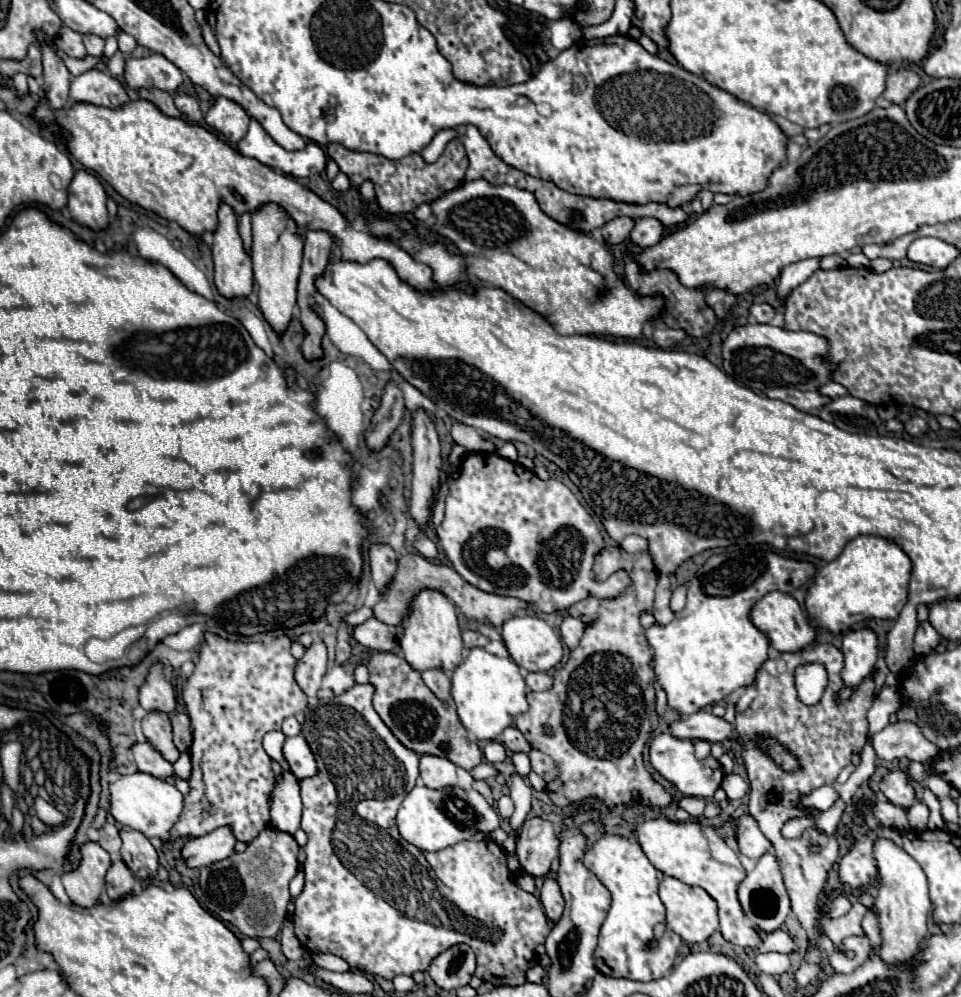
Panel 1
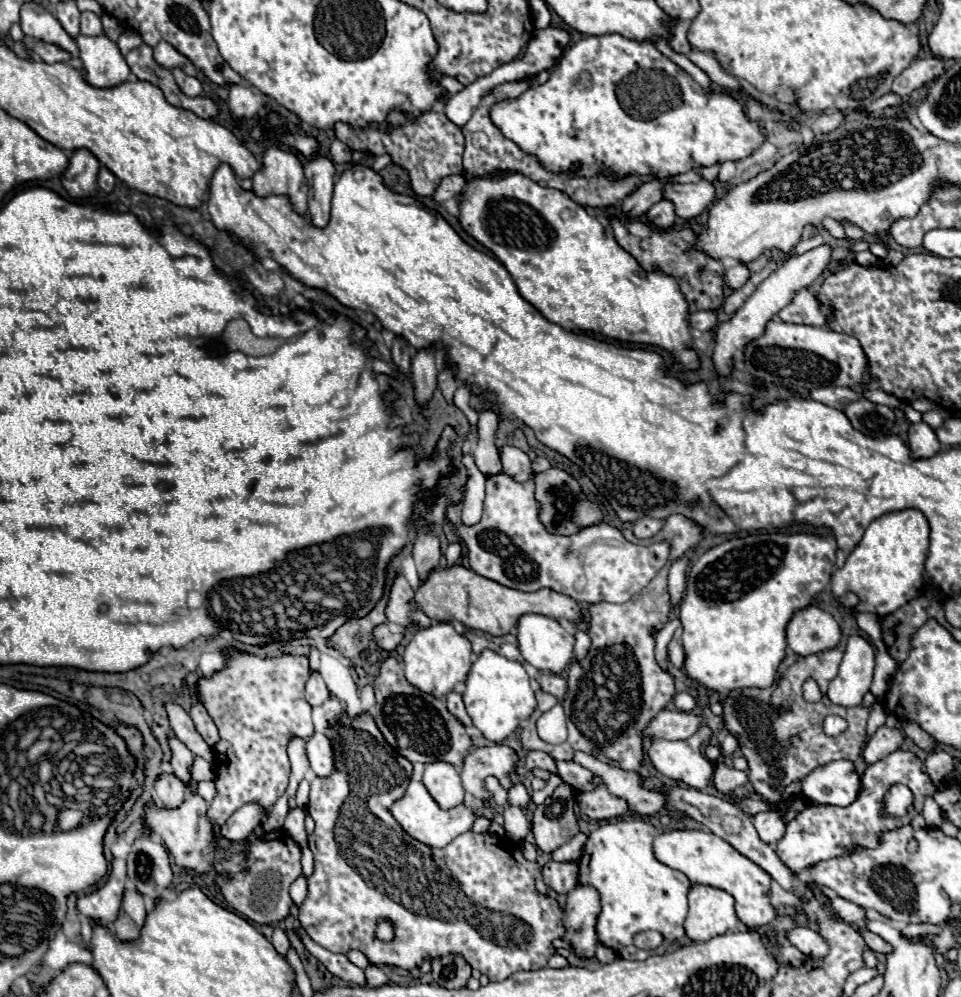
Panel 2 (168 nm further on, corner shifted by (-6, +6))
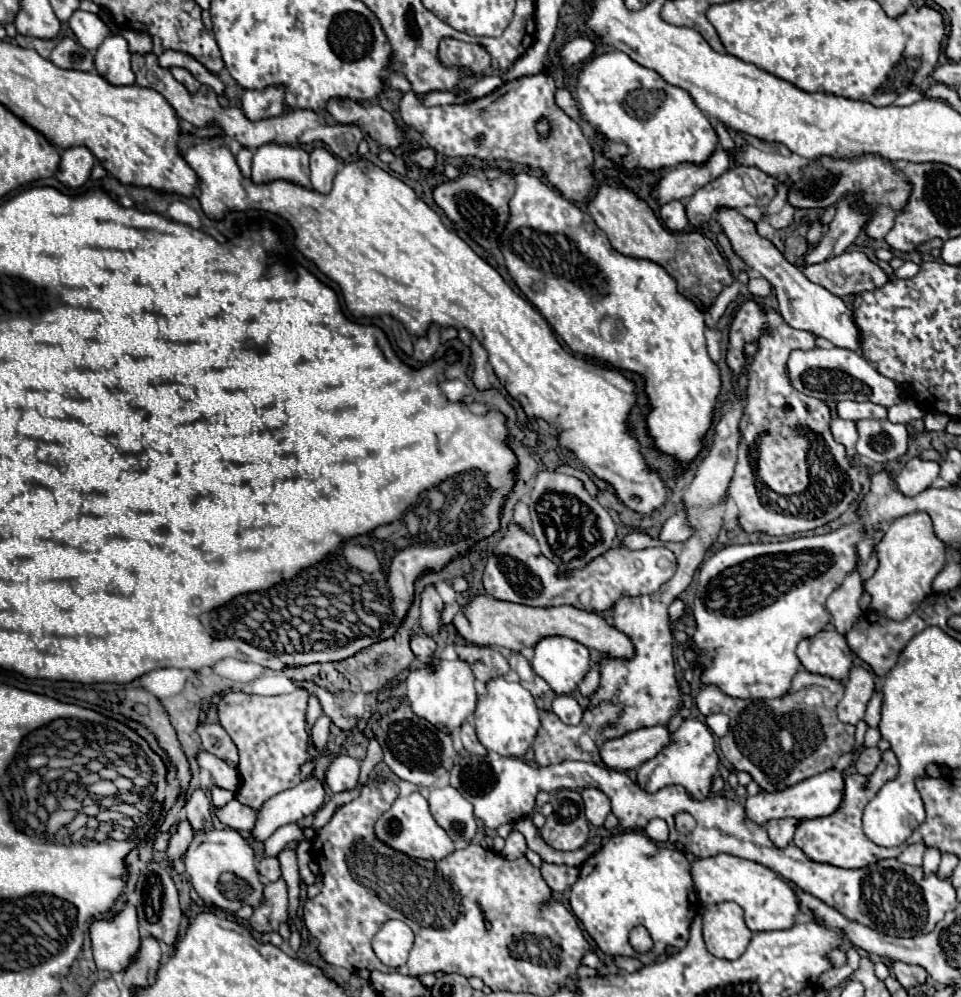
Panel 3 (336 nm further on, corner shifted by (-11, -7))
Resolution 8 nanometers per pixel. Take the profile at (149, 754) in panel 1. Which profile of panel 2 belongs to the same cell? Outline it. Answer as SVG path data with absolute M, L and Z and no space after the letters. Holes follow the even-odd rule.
M168 771L160 773L160 777L156 779L154 789L156 789L158 801L162 805L168 805L168 807L180 805L180 801L184 801L184 797L186 797L184 783L174 773L168 773Z

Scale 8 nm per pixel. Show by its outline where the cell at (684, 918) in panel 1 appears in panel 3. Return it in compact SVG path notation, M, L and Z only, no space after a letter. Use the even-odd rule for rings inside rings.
M735 902L713 904L703 914L703 938L707 950L717 958L739 958L753 938L743 920L743 908Z

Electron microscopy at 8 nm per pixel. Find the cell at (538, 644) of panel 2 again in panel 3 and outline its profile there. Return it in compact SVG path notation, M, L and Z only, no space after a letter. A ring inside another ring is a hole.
M543 638L535 646L533 670L555 694L571 694L589 672L589 650L571 638Z

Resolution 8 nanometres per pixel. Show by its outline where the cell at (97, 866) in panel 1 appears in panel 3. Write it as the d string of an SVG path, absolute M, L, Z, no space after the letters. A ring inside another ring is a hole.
M129 904L111 918L95 920L89 934L97 968L111 974L127 970L141 946L137 914Z

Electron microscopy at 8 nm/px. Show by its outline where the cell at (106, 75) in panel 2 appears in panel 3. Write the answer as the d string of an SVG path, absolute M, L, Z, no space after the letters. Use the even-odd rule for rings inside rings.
M109 36L97 48L95 54L95 68L97 72L115 86L135 84L135 74L129 64L129 46L123 36Z

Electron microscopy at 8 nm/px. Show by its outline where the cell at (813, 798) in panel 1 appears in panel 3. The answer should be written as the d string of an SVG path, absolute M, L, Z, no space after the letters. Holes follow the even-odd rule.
M831 768L831 770L821 772L817 776L805 778L805 780L801 780L801 782L797 782L785 790L775 790L775 792L761 790L755 796L747 796L745 816L747 816L747 820L755 822L757 826L765 826L773 818L787 818L787 816L793 816L797 820L821 818L821 816L833 814L833 810L837 810L837 806L841 804L841 790L843 790L841 772Z

